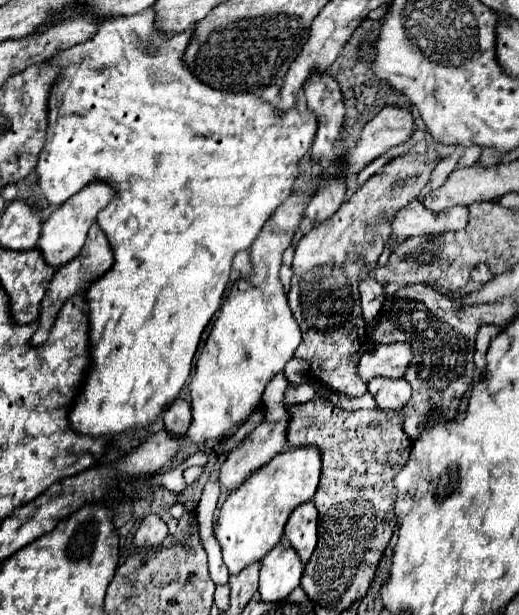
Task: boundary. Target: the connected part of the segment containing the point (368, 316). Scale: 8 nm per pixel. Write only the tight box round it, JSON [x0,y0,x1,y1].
[359,272,385,326]

